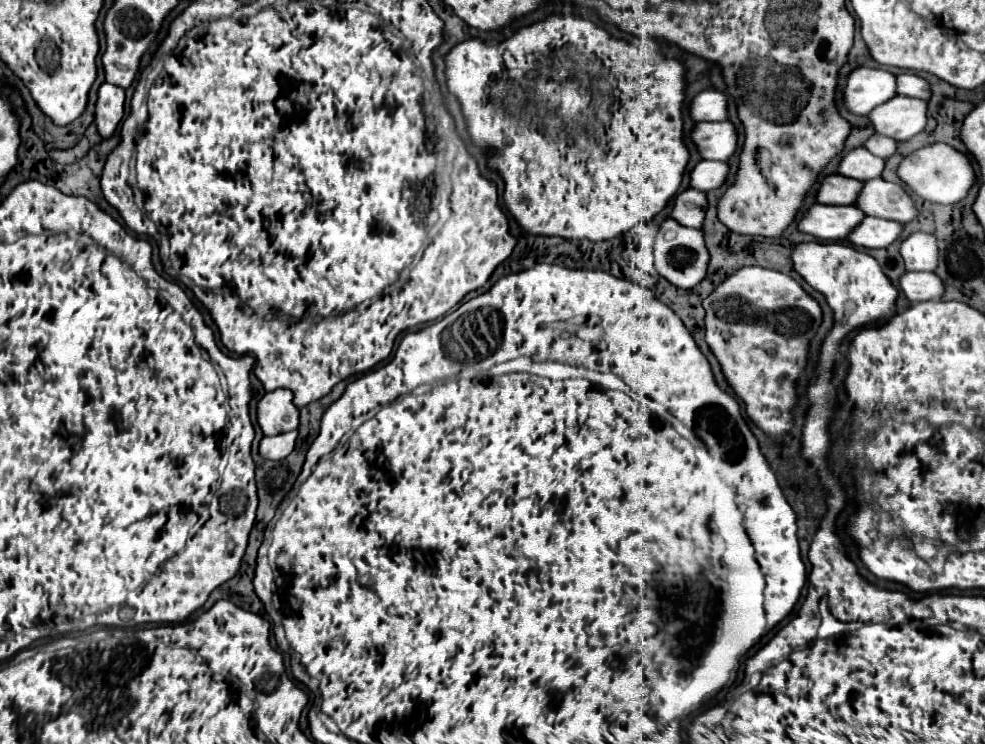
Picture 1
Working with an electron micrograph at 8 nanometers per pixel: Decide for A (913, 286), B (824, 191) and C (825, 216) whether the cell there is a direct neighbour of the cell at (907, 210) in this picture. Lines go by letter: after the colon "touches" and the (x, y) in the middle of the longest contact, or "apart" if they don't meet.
A: apart
B: touches (857, 193)
C: touches (859, 209)

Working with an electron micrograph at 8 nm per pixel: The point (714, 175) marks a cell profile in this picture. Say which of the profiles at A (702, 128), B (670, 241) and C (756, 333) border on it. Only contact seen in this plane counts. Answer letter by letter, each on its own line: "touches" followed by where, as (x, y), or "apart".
A: touches (714, 160)
B: apart
C: apart

